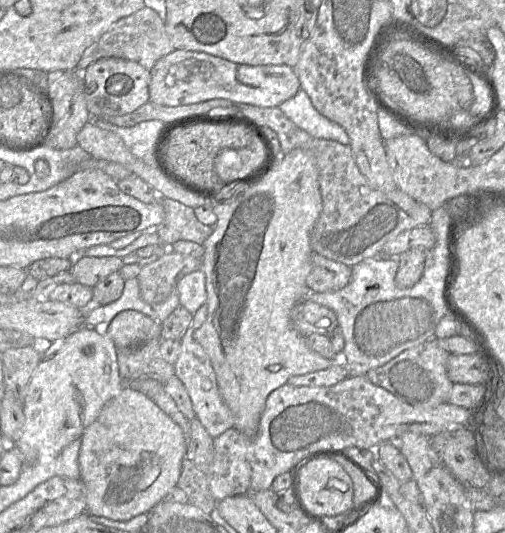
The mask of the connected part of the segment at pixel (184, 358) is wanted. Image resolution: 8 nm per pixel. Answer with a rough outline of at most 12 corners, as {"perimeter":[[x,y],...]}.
{"perimeter":[[203,304],[181,340],[175,375],[214,439],[235,421],[209,355],[195,340]]}

